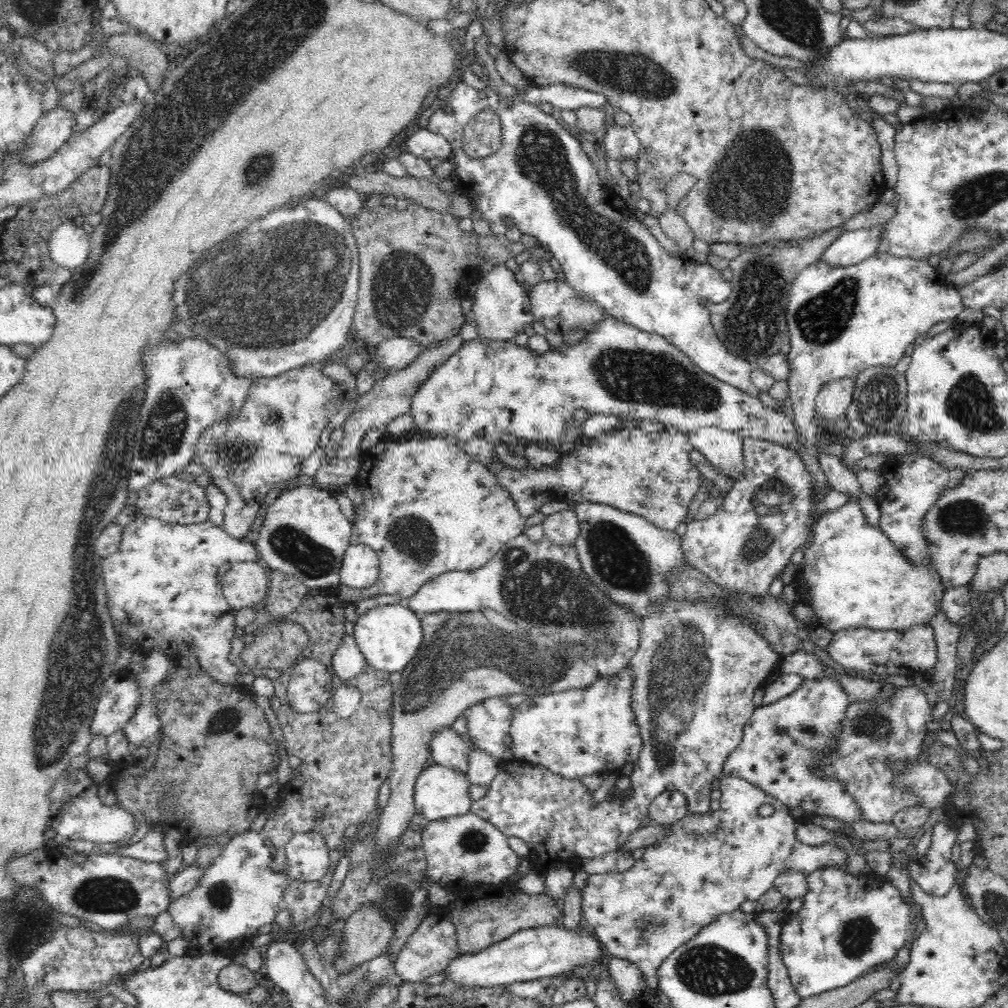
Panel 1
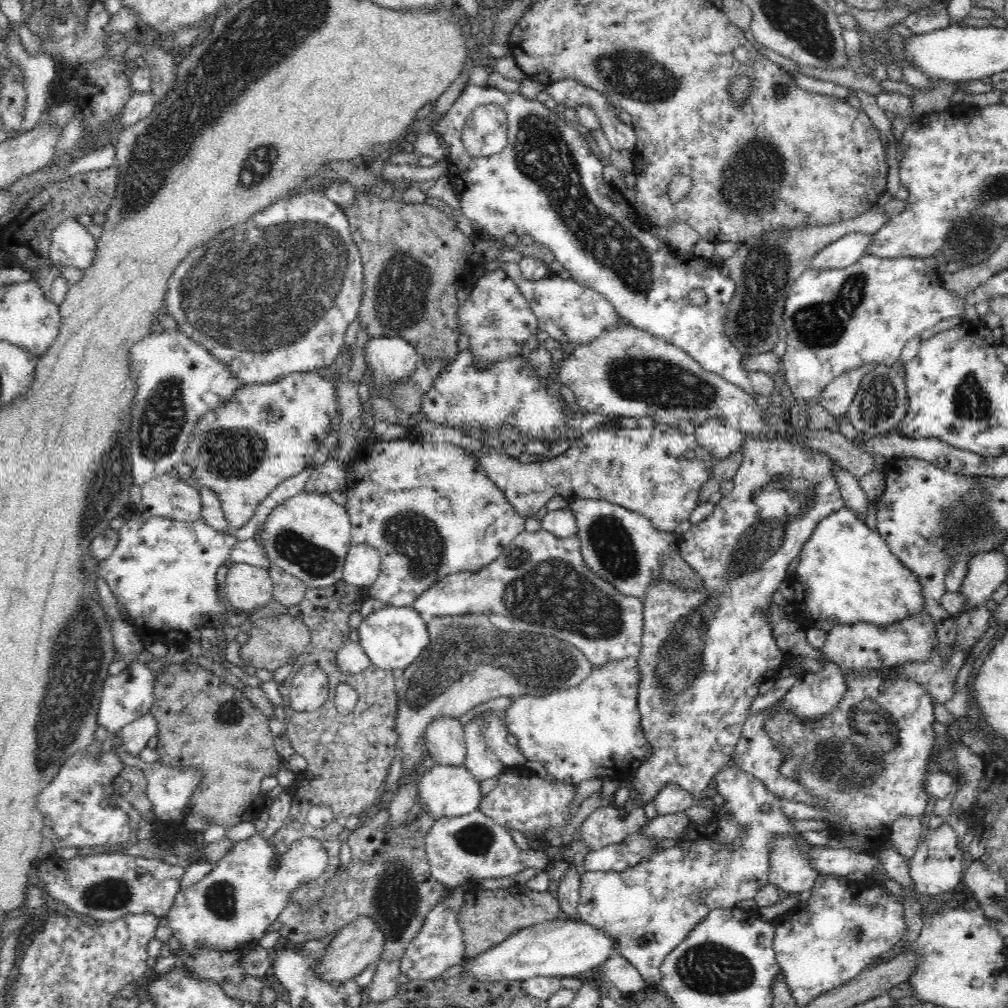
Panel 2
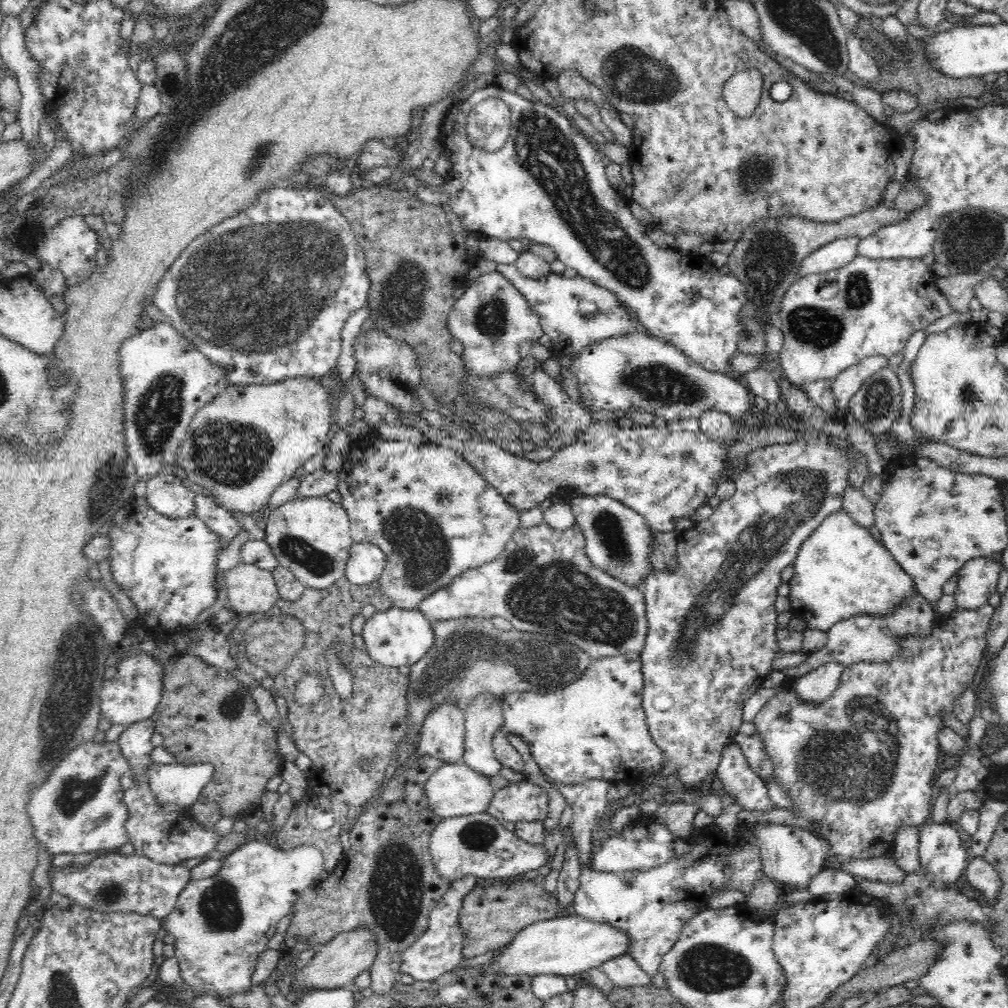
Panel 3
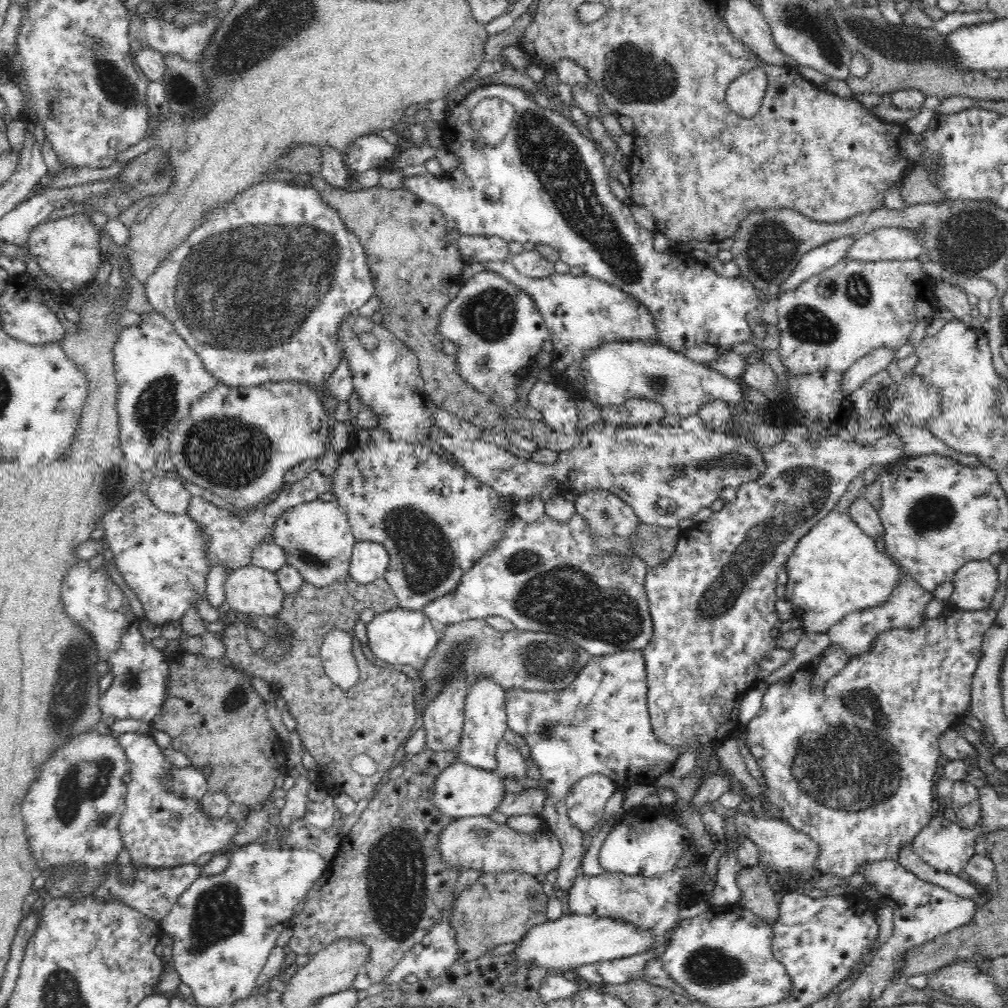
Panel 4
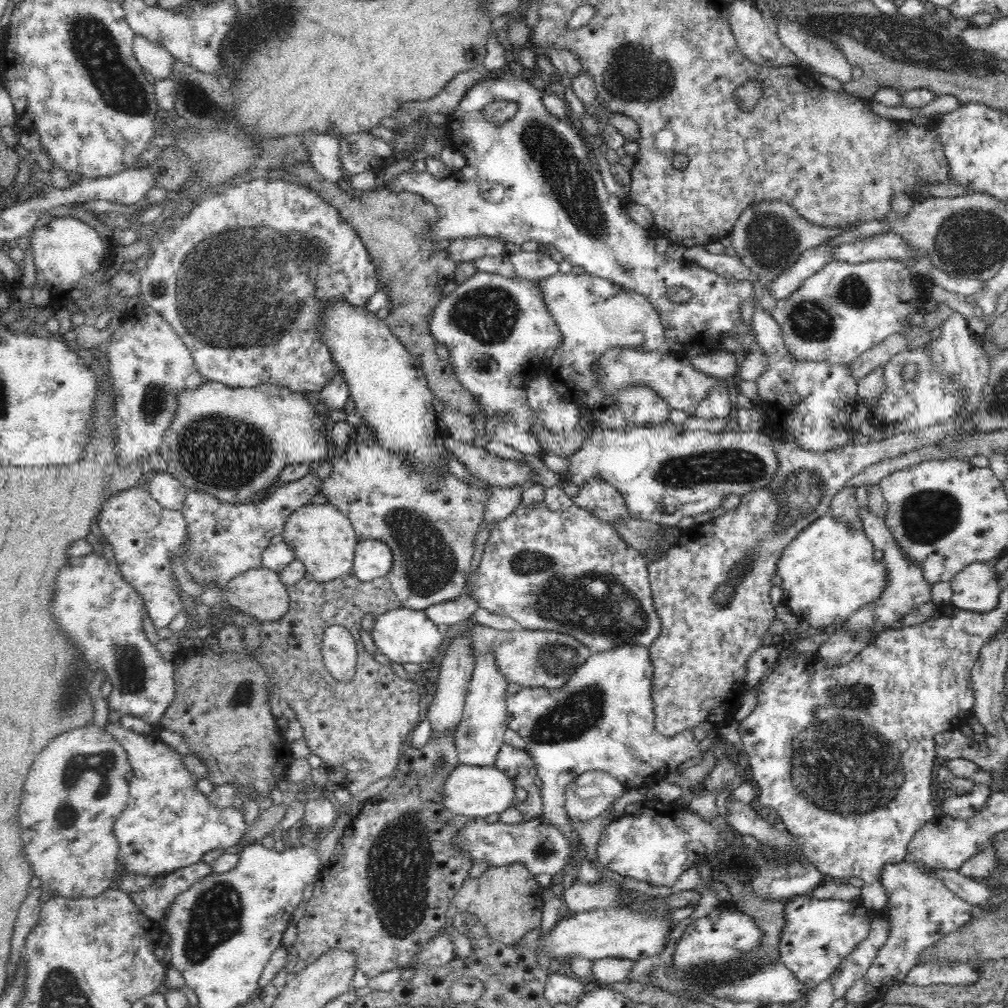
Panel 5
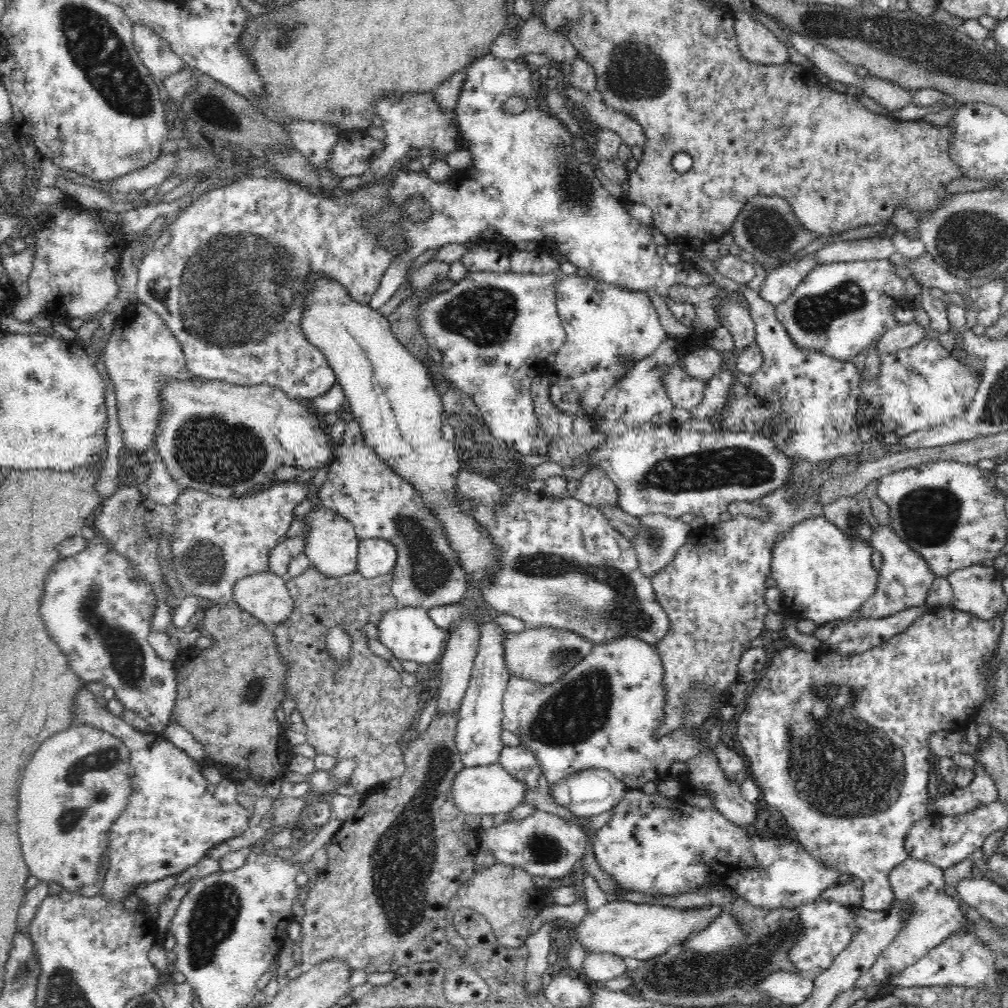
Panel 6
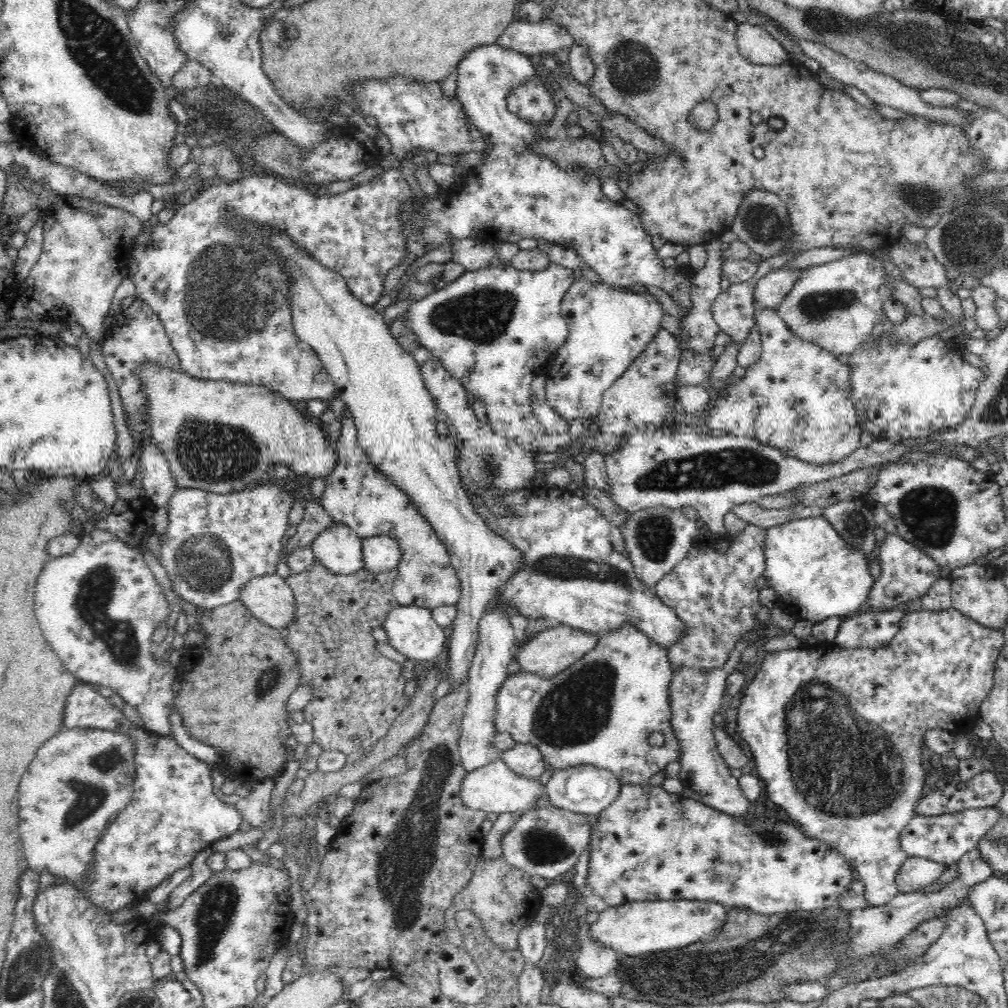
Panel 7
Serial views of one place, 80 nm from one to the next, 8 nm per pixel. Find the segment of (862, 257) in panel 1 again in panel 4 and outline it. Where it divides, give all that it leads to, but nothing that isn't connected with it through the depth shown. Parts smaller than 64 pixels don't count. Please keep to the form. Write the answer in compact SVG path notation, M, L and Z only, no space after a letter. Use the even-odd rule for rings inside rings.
M856 236L837 238L804 254L795 267L794 272L790 274L790 278L786 278L786 282L782 282L780 294L784 291L795 289L807 278L822 274L825 270L833 268L836 264L842 263L846 260L855 239Z

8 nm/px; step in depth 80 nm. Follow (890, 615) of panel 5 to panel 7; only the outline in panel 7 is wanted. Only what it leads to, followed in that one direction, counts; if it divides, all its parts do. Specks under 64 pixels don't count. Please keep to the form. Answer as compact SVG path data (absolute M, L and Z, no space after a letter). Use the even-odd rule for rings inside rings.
M886 533L885 539L879 545L878 556L881 573L872 587L870 598L864 607L866 610L880 613L896 609L897 606L906 602L919 603L934 582L942 576L941 568L929 554L910 544L897 533Z

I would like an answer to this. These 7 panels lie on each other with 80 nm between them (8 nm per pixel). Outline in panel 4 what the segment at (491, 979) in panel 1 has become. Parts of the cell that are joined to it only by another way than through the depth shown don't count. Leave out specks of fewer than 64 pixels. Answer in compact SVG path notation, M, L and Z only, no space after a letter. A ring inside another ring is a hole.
M572 912L570 915L559 914L553 921L547 920L533 926L519 940L514 950L518 964L541 966L548 970L559 970L559 974L570 968L584 964L596 964L606 960L624 958L642 954L653 945L653 934L649 930L608 918L607 916L584 916Z

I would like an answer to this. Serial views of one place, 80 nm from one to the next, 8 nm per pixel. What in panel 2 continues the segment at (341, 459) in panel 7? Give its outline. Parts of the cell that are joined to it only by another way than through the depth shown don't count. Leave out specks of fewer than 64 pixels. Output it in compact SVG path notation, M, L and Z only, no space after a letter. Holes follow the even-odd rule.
M419 421L410 428L410 437L401 440L376 440L374 443L364 444L358 449L354 457L349 462L348 474L346 474L346 500L345 509L351 520L351 539L353 543L363 543L364 545L373 546L381 556L381 573L376 582L366 588L366 595L376 596L376 599L398 607L413 607L414 602L422 592L426 592L437 580L446 575L461 573L464 571L476 571L490 564L495 558L498 558L505 546L508 546L520 532L525 531L526 517L518 514L518 511L508 502L504 491L490 480L486 471L480 468L475 455L464 450L464 444L468 440L462 440L464 433L460 429L434 424L434 422Z

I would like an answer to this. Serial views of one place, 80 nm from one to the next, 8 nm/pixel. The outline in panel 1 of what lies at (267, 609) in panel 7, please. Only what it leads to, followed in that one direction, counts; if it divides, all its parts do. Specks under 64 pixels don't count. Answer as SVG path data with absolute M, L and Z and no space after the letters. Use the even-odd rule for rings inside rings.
M262 562L233 563L220 579L226 601L236 612L261 606L269 592L269 569Z

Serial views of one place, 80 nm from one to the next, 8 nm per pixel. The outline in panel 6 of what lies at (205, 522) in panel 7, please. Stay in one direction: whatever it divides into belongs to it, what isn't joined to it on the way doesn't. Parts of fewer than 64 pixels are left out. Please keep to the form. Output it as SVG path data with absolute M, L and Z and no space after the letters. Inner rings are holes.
M284 482L264 486L240 498L222 498L206 491L184 489L174 504L176 530L171 537L173 566L186 595L196 595L209 601L209 606L228 604L234 600L234 583L251 574L269 570L270 551L278 544L278 538L289 531L294 518L294 508L308 498L308 486L303 482Z

